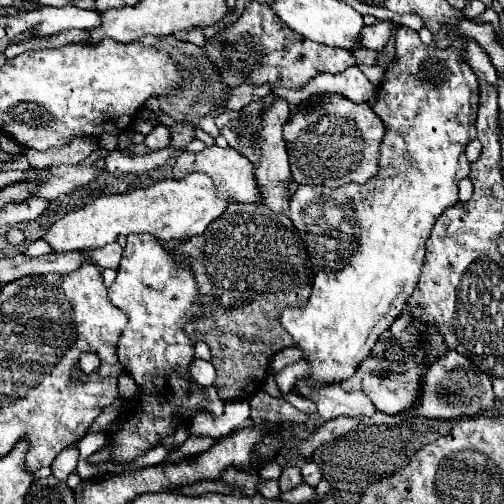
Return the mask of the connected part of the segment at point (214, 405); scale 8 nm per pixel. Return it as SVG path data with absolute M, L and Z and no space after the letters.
M208 387L206 393L208 393L208 409L210 409L210 413L216 415L216 417L222 415L222 411L224 411L224 401L218 397L216 389L214 389L214 387Z

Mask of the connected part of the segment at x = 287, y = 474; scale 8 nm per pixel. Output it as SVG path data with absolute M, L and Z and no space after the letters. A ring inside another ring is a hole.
M284 467L278 483L280 483L280 491L290 491L290 489L298 487L302 483L300 469L298 467Z

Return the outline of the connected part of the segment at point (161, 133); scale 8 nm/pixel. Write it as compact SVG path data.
M156 125L144 139L144 143L156 151L156 149L162 149L162 147L168 147L170 145L170 129L166 125Z

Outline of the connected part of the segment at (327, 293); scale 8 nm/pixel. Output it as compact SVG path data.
M398 27L396 31L396 55L392 59L392 63L386 69L384 81L378 87L378 101L374 103L374 111L376 115L386 123L386 135L382 141L382 157L380 157L380 171L378 175L374 175L368 183L358 185L358 183L348 183L342 185L338 189L328 189L324 185L298 185L298 189L294 191L294 195L290 197L290 219L294 223L294 227L298 229L306 251L314 263L314 285L312 285L312 295L306 303L306 307L302 309L284 309L280 315L282 327L292 335L294 345L300 347L304 351L304 357L310 361L312 365L312 383L316 387L326 385L326 383L338 383L342 379L352 377L352 373L356 371L358 363L362 363L368 355L370 349L376 345L378 337L398 319L398 315L406 309L408 299L420 279L422 273L422 265L426 259L426 241L428 235L432 233L432 227L436 223L436 219L440 217L440 213L454 205L458 201L458 183L460 179L468 177L470 173L470 163L466 159L466 145L476 139L476 111L478 111L478 97L480 97L480 85L476 79L476 73L472 71L472 67L468 67L468 63L464 63L464 39L456 39L456 43L452 43L446 49L438 49L434 45L424 45L418 37L418 33L410 27Z

